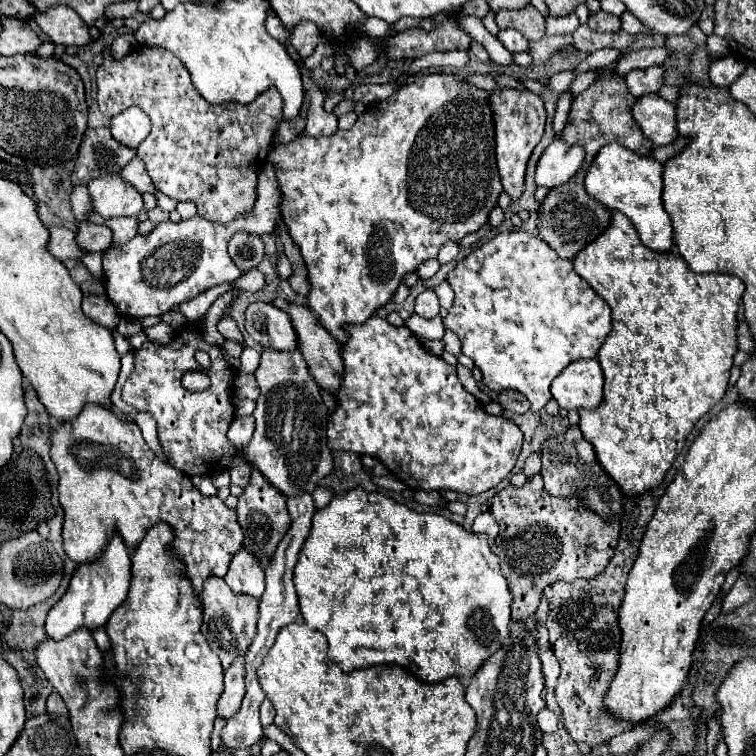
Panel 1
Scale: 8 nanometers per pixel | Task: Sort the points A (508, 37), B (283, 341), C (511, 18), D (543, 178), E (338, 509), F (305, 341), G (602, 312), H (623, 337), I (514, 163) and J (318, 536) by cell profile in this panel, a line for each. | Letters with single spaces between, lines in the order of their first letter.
A
B
C
D
E J
F
G
H
I

